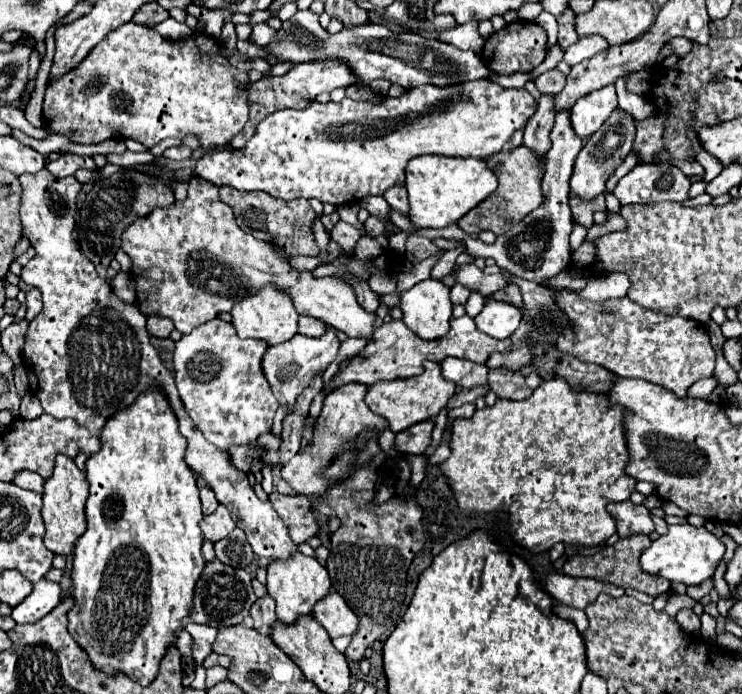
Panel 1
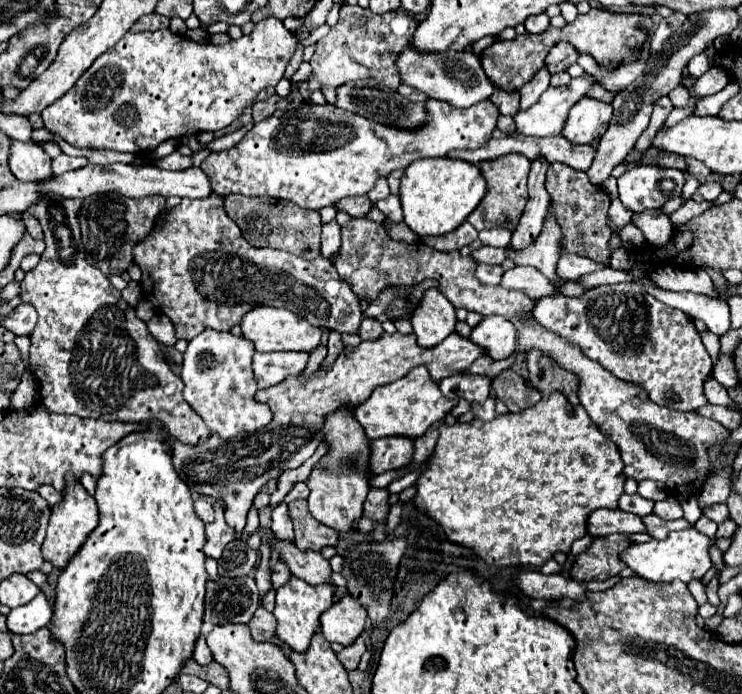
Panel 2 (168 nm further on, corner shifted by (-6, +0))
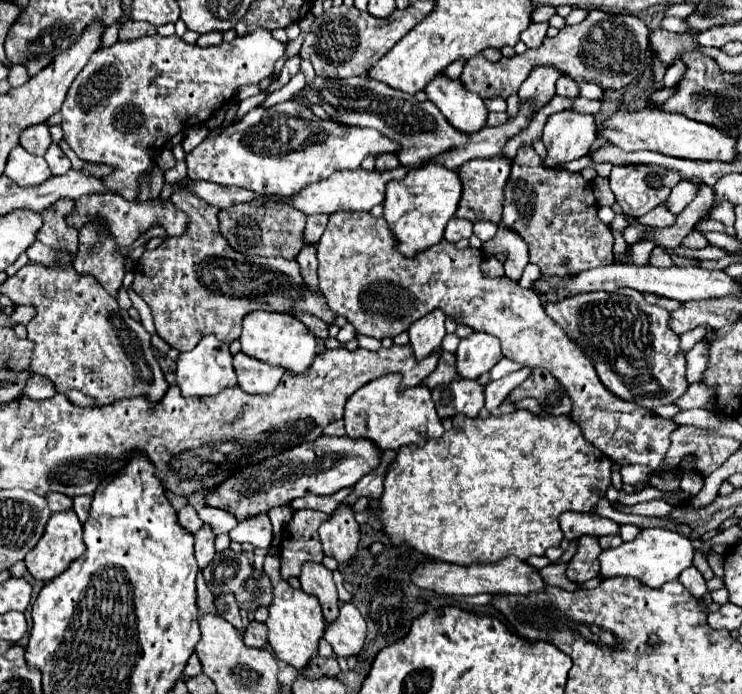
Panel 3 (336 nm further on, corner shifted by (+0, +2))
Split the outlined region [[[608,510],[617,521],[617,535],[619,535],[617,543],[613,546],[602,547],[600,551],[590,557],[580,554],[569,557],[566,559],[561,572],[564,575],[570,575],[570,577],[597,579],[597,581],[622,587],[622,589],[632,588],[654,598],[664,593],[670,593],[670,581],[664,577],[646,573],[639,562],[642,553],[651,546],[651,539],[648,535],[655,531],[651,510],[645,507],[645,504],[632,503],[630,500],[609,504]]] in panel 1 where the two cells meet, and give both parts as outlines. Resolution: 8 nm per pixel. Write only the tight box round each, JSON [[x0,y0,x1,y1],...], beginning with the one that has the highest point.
[[608,501,655,538],[562,534,671,597]]

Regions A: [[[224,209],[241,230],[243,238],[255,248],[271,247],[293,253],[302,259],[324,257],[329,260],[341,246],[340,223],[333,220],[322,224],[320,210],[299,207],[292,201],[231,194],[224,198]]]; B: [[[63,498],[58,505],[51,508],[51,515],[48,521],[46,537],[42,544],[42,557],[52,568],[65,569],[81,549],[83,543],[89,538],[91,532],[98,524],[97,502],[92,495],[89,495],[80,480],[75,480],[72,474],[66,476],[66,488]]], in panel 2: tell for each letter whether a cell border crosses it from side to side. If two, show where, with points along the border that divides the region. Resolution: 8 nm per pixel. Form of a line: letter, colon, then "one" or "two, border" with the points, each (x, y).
A: two, border (322, 224), (319, 237), (320, 256)
B: one

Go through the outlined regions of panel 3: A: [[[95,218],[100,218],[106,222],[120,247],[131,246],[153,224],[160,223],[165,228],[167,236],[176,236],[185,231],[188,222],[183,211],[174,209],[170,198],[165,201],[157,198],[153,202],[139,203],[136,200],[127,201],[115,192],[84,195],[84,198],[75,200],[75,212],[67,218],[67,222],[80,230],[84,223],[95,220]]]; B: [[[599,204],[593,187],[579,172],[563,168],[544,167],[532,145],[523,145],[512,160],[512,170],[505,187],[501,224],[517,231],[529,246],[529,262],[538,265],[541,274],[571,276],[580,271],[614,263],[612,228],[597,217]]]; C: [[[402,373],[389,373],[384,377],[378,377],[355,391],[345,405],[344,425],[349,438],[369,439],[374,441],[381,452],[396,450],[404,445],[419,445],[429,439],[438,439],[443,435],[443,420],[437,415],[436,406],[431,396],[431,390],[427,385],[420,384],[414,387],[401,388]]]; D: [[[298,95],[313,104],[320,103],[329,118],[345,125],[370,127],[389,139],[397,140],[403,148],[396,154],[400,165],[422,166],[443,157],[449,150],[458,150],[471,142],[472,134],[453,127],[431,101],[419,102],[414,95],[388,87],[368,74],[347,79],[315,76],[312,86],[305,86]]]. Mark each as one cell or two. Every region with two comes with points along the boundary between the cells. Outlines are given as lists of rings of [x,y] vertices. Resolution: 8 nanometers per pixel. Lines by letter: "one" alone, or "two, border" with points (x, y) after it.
A: one
B: one
C: one
D: one

